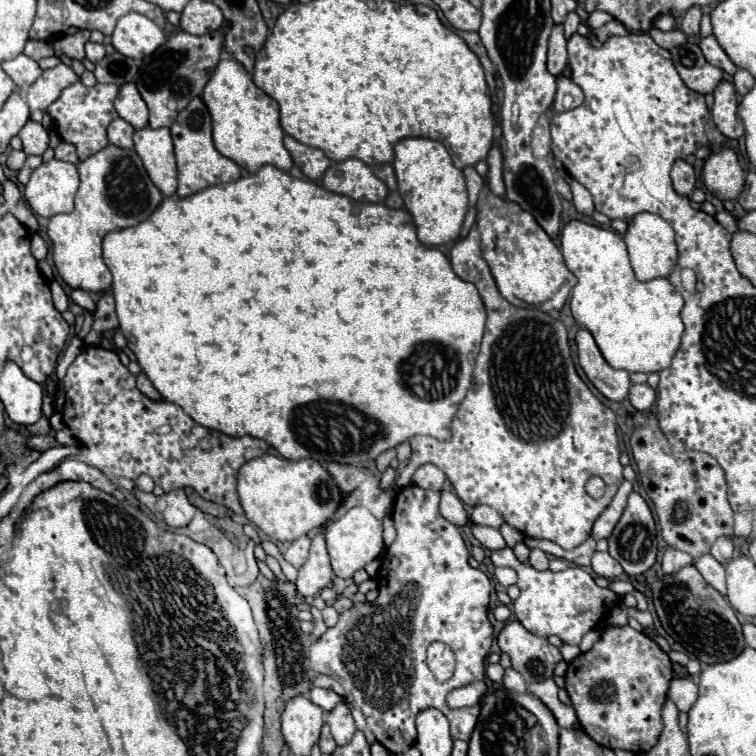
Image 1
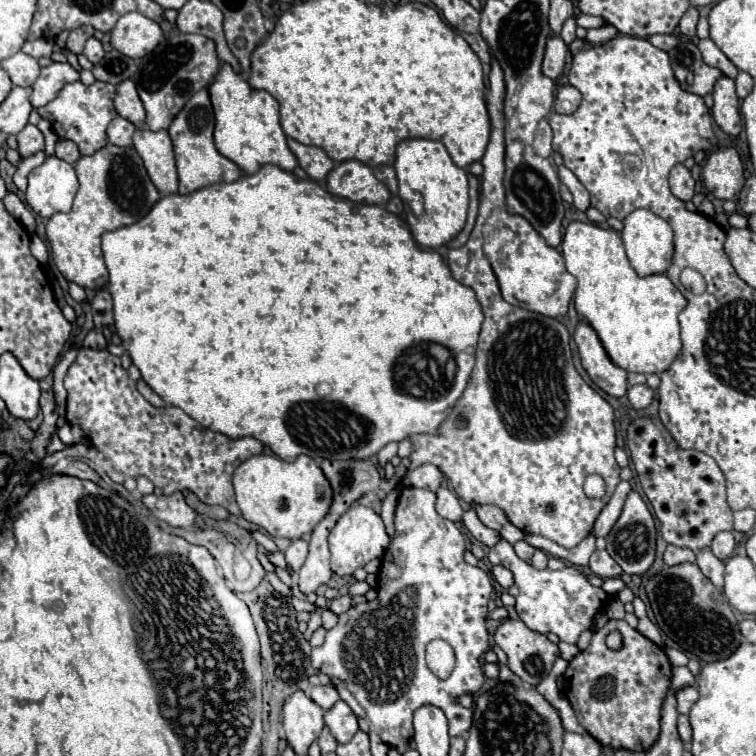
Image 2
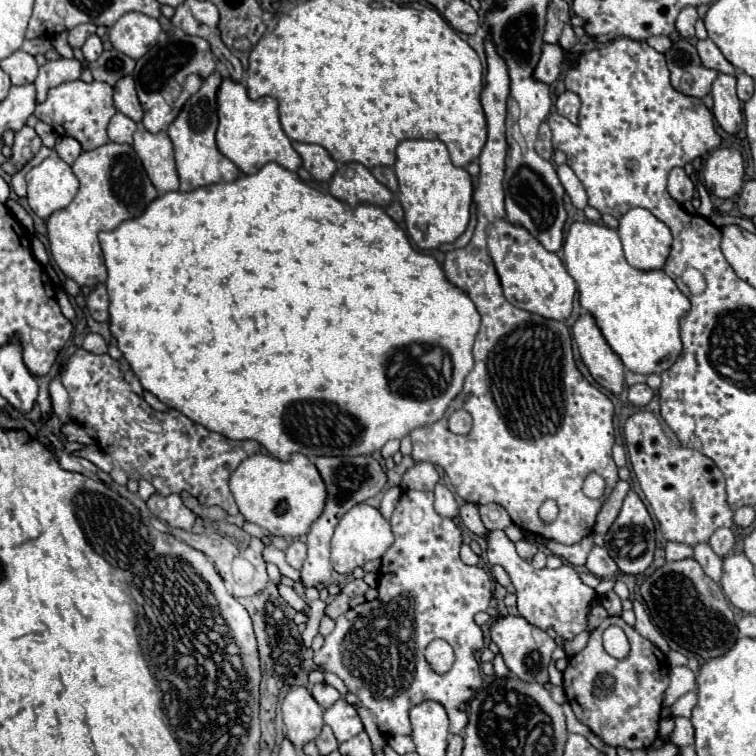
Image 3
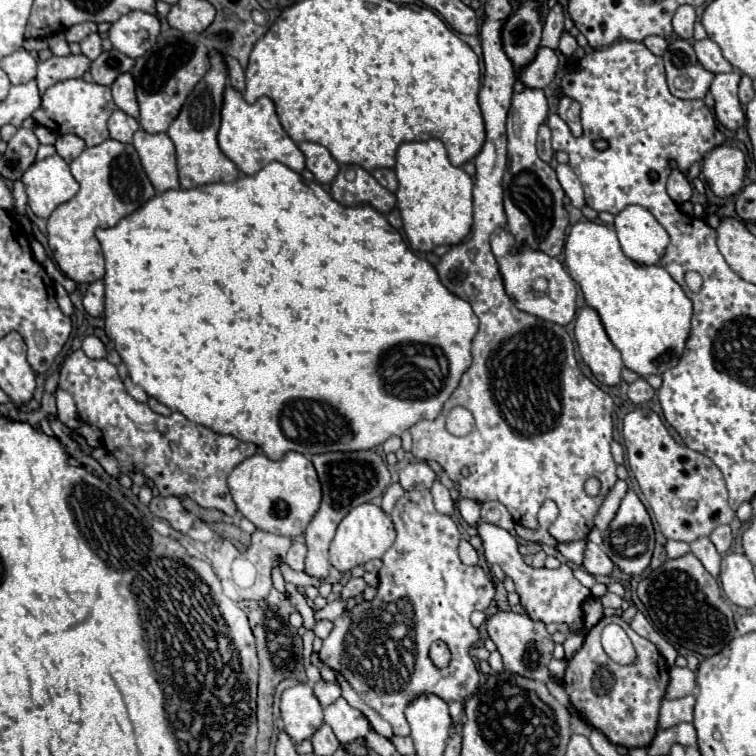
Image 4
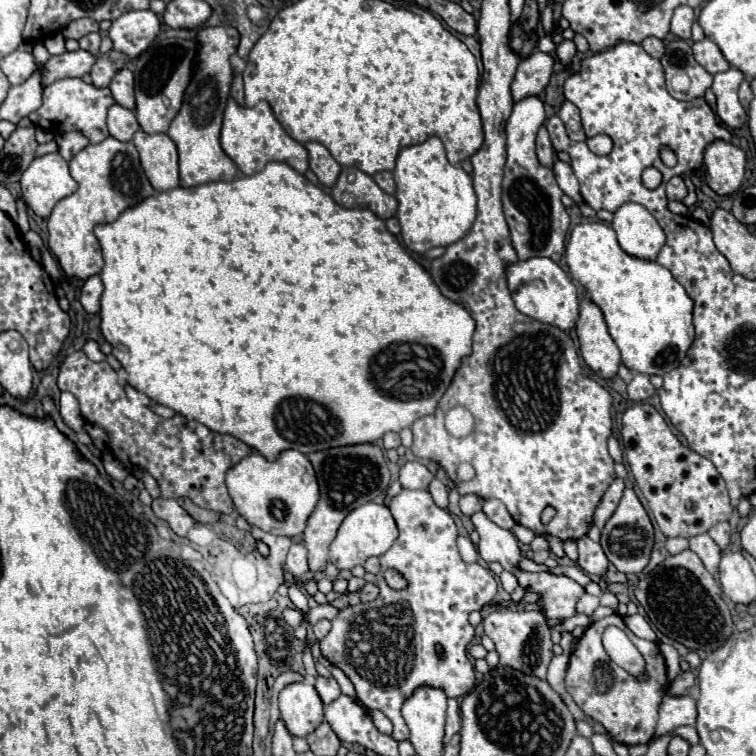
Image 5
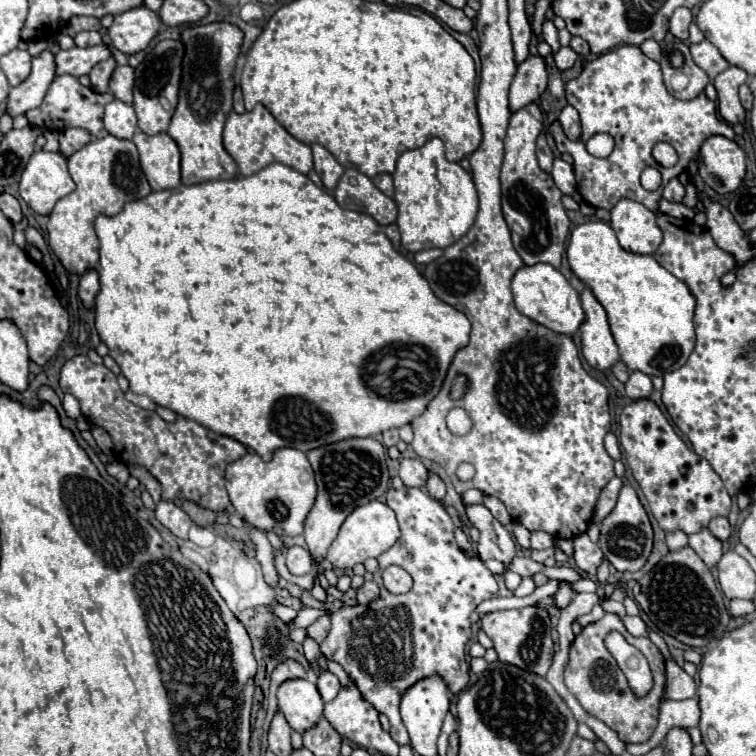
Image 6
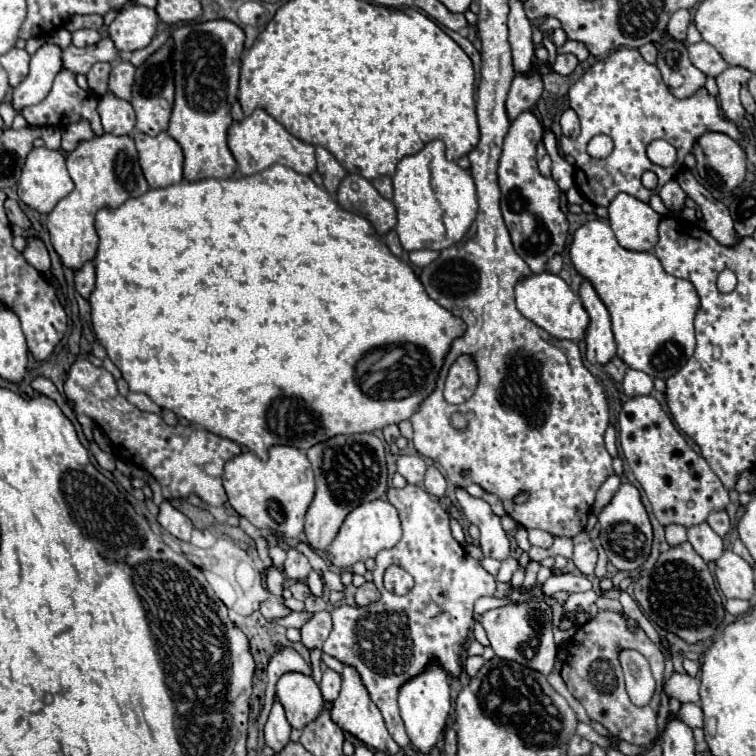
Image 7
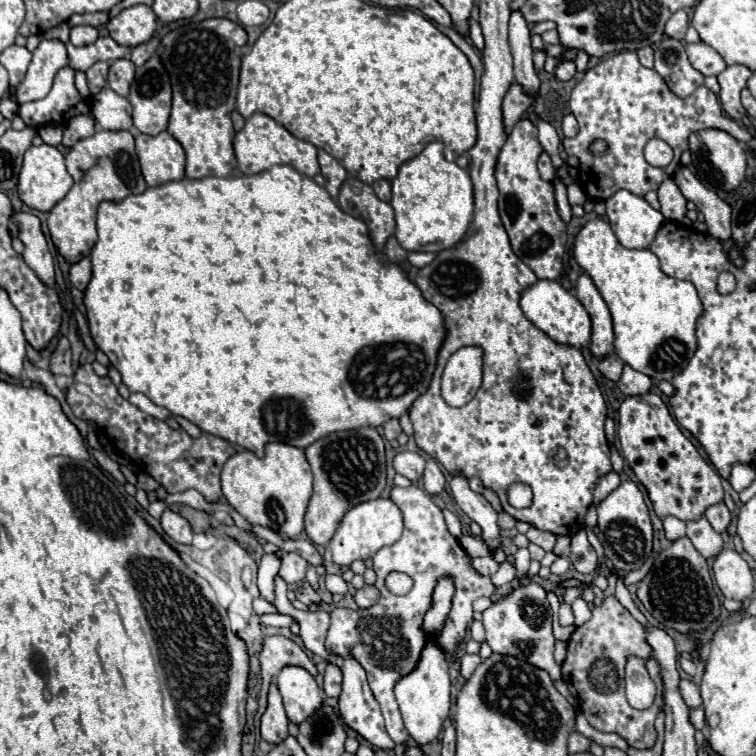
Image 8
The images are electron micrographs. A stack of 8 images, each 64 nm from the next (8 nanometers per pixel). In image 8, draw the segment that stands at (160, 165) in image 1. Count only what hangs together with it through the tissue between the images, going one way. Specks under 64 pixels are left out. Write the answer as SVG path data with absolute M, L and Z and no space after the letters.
M160 132L158 136L138 134L136 154L148 186L160 186L164 182L184 178L184 148L168 132Z

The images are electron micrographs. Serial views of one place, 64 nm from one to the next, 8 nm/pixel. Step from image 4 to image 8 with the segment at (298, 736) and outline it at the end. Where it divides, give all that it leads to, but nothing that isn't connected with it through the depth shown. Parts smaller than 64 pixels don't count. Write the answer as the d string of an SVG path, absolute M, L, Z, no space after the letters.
M284 666L276 678L276 684L284 698L284 710L296 724L304 722L322 704L316 678L302 666Z

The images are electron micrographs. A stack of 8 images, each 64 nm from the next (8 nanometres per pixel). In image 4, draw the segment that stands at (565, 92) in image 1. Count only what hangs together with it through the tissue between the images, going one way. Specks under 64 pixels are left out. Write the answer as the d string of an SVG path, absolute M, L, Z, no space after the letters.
M564 96L560 100L560 106L558 106L558 116L568 124L572 136L582 136L582 126L580 126L580 106L576 100Z

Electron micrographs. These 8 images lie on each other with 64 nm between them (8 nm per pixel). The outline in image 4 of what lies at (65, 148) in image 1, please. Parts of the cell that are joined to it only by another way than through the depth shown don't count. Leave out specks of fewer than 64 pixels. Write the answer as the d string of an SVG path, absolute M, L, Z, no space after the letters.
M76 134L58 136L58 140L56 140L54 146L56 146L56 152L58 152L66 162L72 162L72 160L86 148L84 140L82 140L80 136L76 136Z

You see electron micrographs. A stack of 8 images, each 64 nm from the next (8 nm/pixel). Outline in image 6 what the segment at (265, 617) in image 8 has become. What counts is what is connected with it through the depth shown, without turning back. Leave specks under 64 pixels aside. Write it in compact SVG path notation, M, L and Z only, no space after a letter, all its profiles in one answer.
M302 608L298 612L298 616L292 622L288 622L288 624L290 626L296 626L296 628L308 628L322 614L328 614L328 612L322 612L322 610L316 610L316 608Z

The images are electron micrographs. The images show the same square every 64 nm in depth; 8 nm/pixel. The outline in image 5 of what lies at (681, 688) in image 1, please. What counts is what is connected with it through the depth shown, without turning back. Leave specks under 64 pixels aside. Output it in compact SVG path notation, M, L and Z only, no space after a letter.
M664 696L660 704L660 718L654 738L672 732L678 726L696 724L696 700L692 696Z

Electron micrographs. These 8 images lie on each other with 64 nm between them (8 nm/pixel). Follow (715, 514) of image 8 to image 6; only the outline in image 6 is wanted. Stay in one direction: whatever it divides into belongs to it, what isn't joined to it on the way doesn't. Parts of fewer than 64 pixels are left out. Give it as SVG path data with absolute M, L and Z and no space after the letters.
M726 516L712 518L710 524L708 524L708 528L710 528L710 532L712 532L716 538L720 538L722 542L728 540L728 536L730 536L730 522L728 522Z

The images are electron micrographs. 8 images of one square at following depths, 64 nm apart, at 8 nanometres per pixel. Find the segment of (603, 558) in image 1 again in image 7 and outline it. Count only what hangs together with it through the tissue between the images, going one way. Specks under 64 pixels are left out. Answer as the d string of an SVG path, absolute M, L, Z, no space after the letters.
M582 530L582 532L576 534L572 540L574 540L574 556L572 556L572 562L576 564L576 568L578 568L584 576L592 576L592 574L594 574L596 560L598 560L598 552L596 552L590 536Z

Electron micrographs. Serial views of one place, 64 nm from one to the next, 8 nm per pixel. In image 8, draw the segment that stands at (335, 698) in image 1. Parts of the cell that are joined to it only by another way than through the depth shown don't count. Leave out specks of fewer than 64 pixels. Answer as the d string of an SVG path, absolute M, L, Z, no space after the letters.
M328 664L324 672L324 692L326 696L340 696L342 690L342 672L336 664Z

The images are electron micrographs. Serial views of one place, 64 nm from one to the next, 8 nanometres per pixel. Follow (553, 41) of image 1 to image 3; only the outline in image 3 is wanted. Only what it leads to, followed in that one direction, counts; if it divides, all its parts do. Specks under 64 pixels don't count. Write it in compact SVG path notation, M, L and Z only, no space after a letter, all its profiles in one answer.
M544 44L540 60L536 64L536 72L532 76L536 76L536 80L540 80L542 84L552 84L560 74L562 58L564 52L558 44Z

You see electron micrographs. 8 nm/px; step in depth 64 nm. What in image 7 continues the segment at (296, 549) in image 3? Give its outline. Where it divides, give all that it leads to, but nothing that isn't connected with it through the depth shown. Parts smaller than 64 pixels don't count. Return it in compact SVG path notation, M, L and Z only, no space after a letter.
M290 548L288 556L286 556L286 562L284 562L284 570L282 570L284 576L288 580L304 580L310 570L312 570L312 566L308 564L306 556L302 556L300 552Z

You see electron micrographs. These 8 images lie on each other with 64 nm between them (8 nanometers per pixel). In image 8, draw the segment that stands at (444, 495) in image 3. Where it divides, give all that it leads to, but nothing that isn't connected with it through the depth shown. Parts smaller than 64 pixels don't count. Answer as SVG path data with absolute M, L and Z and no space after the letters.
M428 460L428 462L426 462L422 482L424 482L424 490L426 490L428 494L440 494L440 492L444 490L446 478L444 478L444 474L440 472L436 460Z

